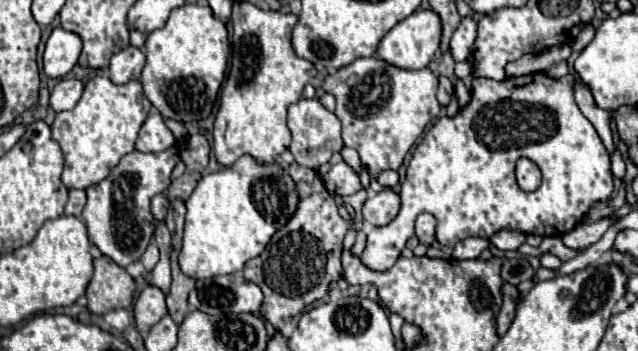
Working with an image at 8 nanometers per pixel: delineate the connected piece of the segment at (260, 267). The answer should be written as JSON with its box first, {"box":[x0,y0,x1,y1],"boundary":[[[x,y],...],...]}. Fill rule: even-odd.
{"box":[245,164,353,328],"boundary":[[[291,164],[289,172],[297,186],[301,186],[305,198],[301,198],[297,214],[293,214],[285,228],[277,230],[263,254],[245,264],[245,278],[255,282],[265,296],[259,312],[275,328],[281,328],[289,318],[301,314],[309,304],[327,294],[329,284],[337,280],[337,272],[341,272],[343,238],[353,226],[353,220],[345,220],[339,214],[333,196],[325,190],[325,184],[315,170]]]}

